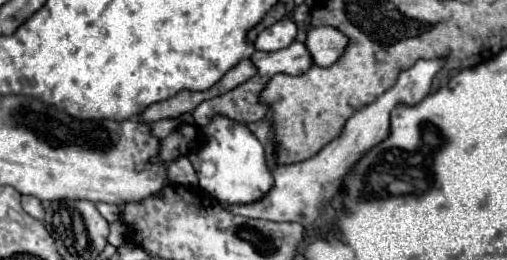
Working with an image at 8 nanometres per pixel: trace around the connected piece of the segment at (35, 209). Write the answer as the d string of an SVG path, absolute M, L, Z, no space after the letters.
M22 195L22 209L24 209L28 215L32 215L32 217L42 219L44 207L42 207L42 203L40 203L38 199L34 199L34 197L30 197L30 195Z

